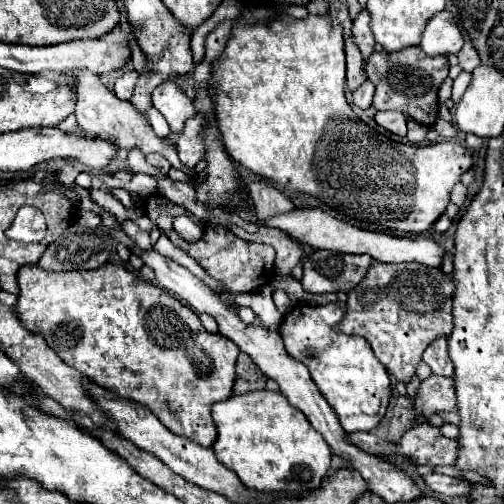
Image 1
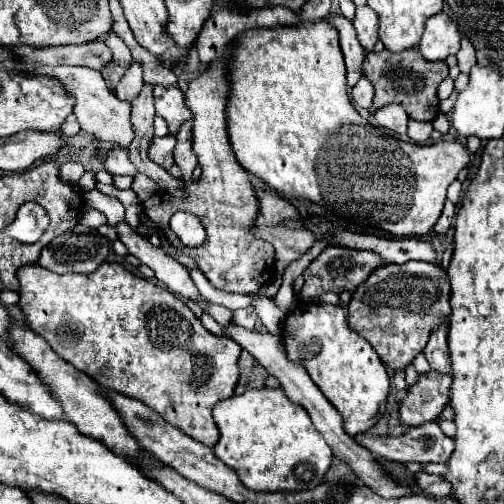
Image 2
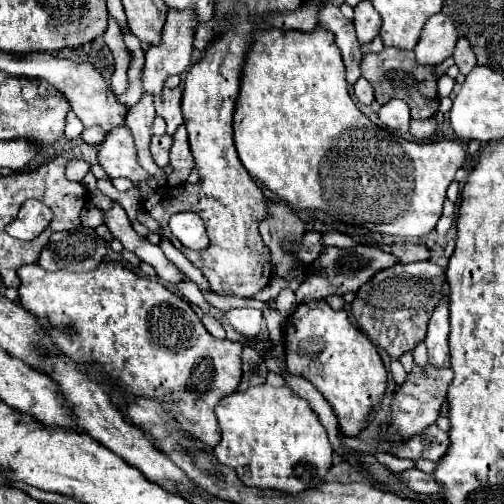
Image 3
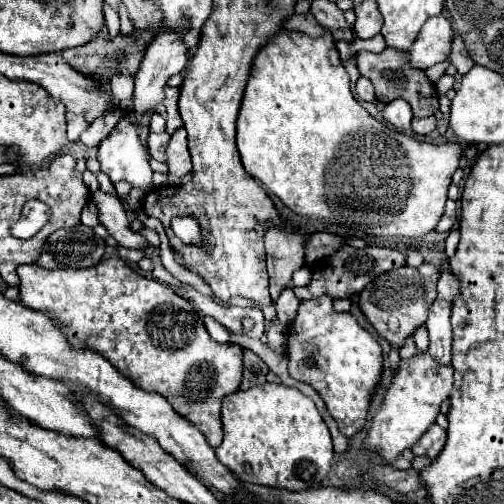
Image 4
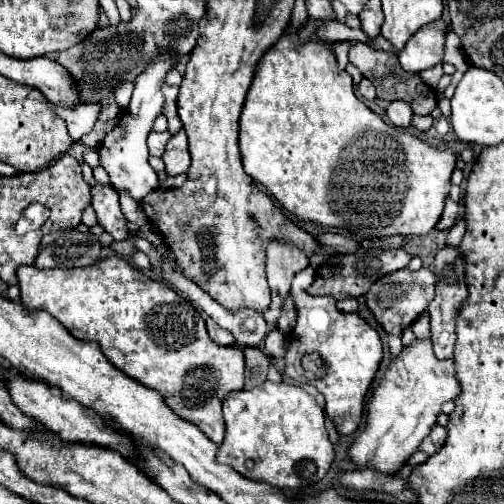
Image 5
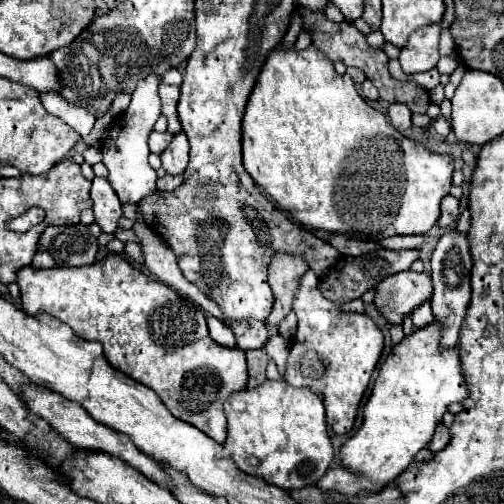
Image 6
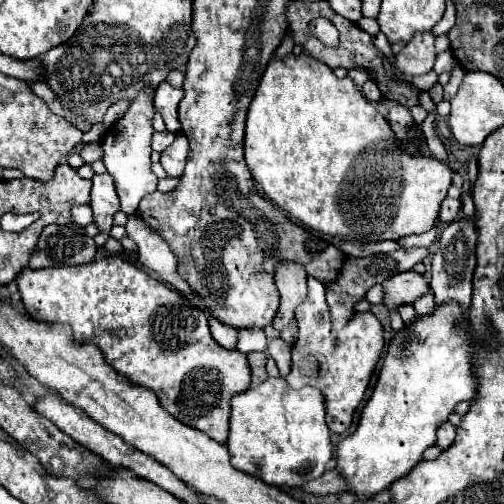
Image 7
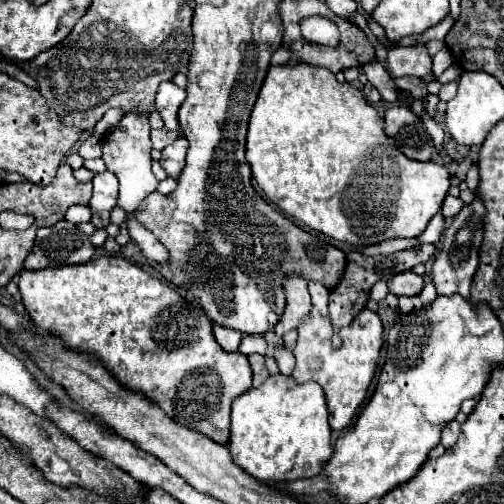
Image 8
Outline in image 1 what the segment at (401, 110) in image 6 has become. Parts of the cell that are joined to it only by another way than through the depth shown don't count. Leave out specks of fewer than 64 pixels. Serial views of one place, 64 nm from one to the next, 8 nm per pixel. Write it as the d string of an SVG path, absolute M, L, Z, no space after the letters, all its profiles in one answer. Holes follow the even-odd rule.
M396 110L376 112L376 124L396 136L402 136L402 138L406 136L406 120L404 120L402 112L396 112Z

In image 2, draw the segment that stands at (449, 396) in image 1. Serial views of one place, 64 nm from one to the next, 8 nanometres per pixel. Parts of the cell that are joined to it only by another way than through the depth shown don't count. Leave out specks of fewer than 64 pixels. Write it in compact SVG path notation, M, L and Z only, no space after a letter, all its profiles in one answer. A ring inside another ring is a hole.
M428 372L418 378L420 380L408 388L408 396L400 406L400 420L406 426L432 422L450 404L452 376Z

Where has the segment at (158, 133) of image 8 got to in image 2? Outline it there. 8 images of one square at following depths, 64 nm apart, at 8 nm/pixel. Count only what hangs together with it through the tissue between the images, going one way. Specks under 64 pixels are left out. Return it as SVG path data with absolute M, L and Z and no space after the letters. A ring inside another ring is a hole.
M156 136L152 140L150 150L148 150L148 158L152 162L156 162L158 166L162 166L164 170L170 170L170 166L174 164L174 160L172 160L174 144L176 144L176 138L174 136L164 136L164 138L158 138Z

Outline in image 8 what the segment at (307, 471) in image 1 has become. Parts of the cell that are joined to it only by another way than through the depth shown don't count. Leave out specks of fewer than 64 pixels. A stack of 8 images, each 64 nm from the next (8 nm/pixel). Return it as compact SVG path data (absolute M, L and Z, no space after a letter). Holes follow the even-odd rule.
M276 374L260 388L252 388L234 398L228 448L234 464L260 482L276 484L318 476L332 456L322 388L316 382L296 384L292 376Z

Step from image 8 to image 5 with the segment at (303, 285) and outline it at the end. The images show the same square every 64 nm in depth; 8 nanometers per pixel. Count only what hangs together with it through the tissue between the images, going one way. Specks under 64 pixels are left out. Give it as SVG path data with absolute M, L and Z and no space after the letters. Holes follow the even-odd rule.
M272 240L266 248L266 272L268 272L268 284L272 290L272 304L264 312L264 320L268 324L276 322L282 314L282 302L290 294L290 284L296 272L304 270L308 266L308 256L294 246L280 244L278 240Z

